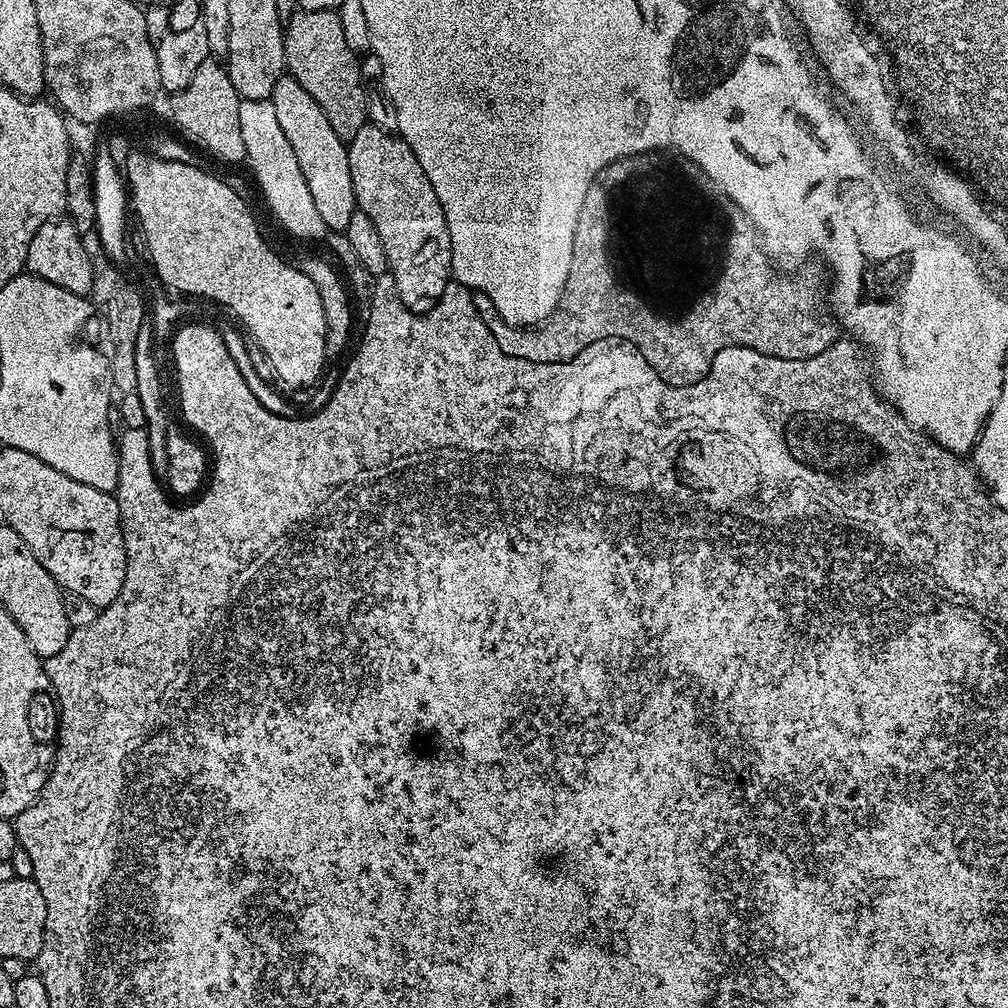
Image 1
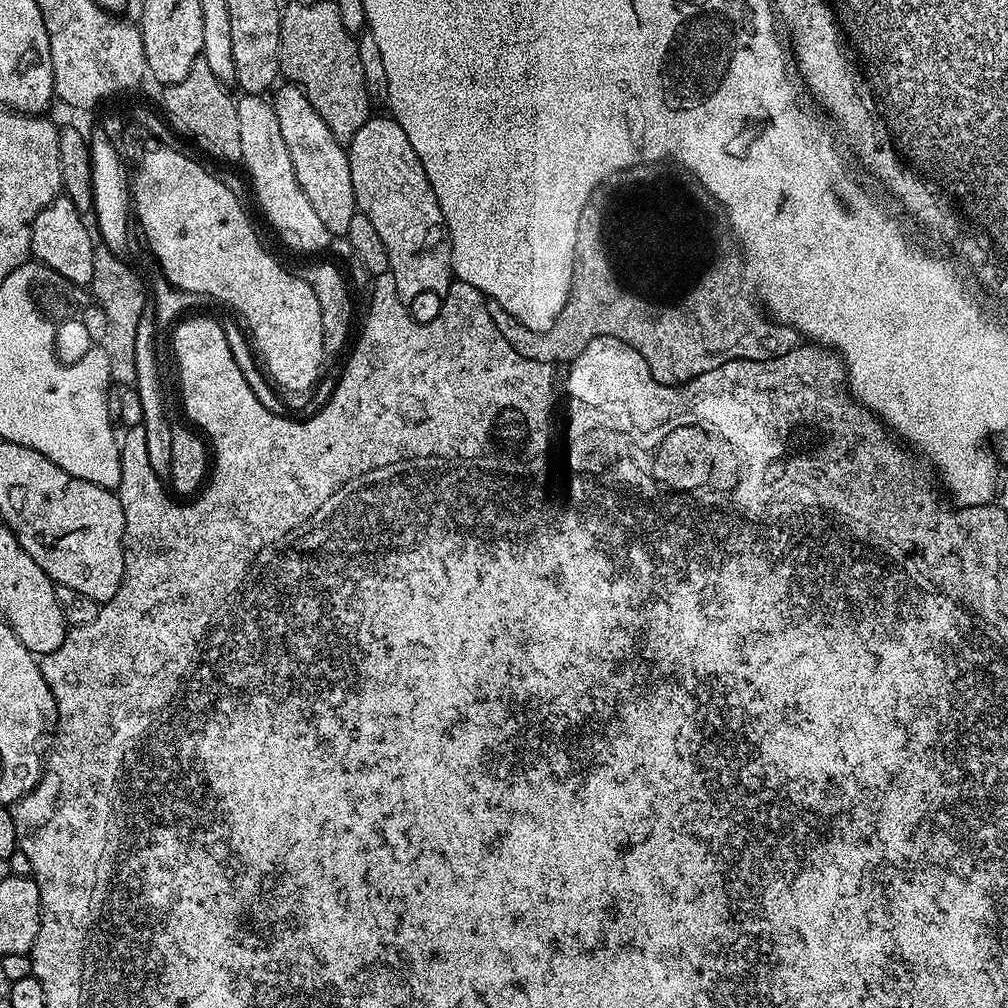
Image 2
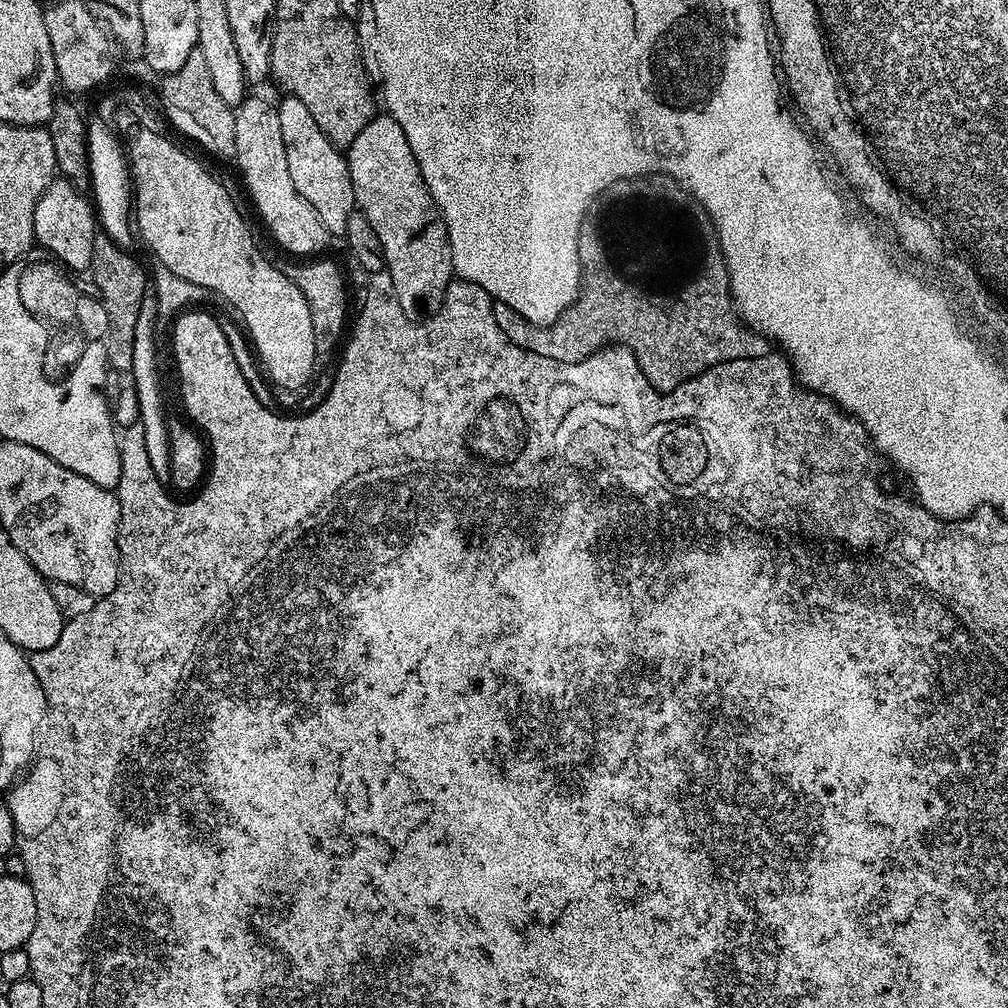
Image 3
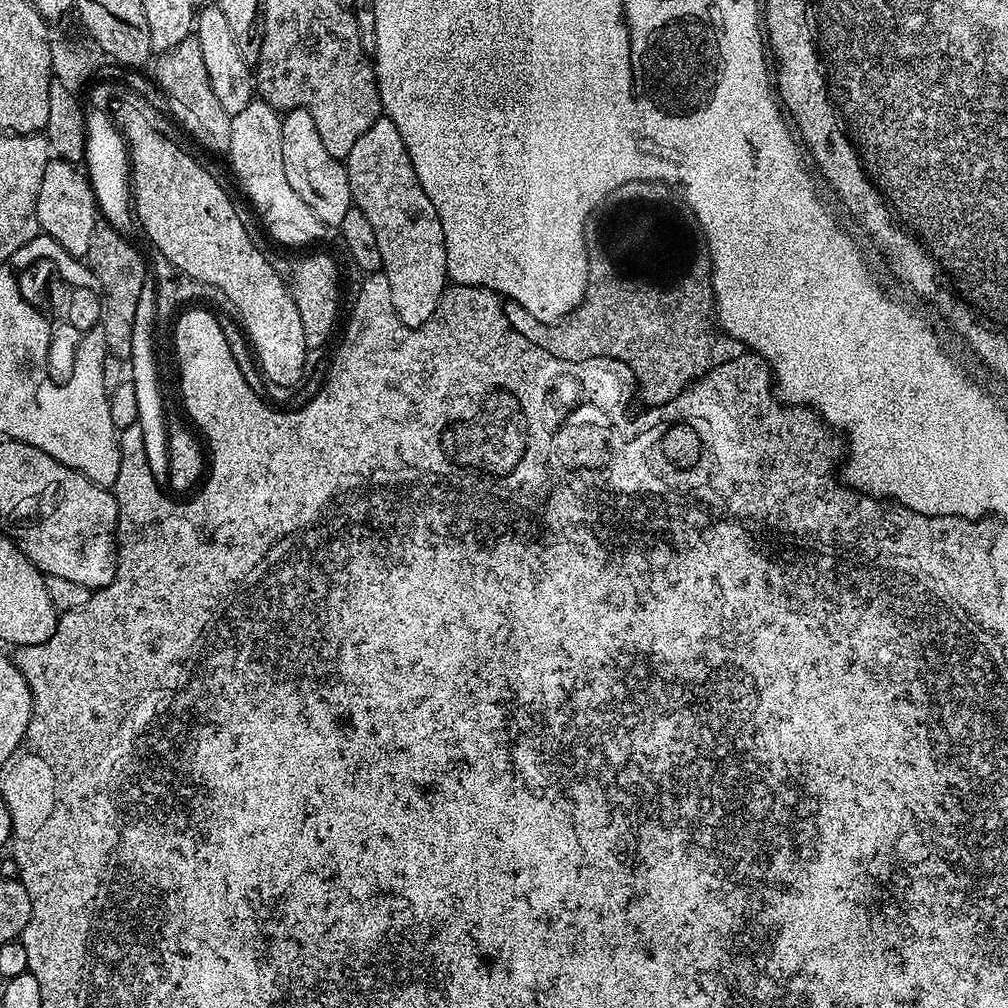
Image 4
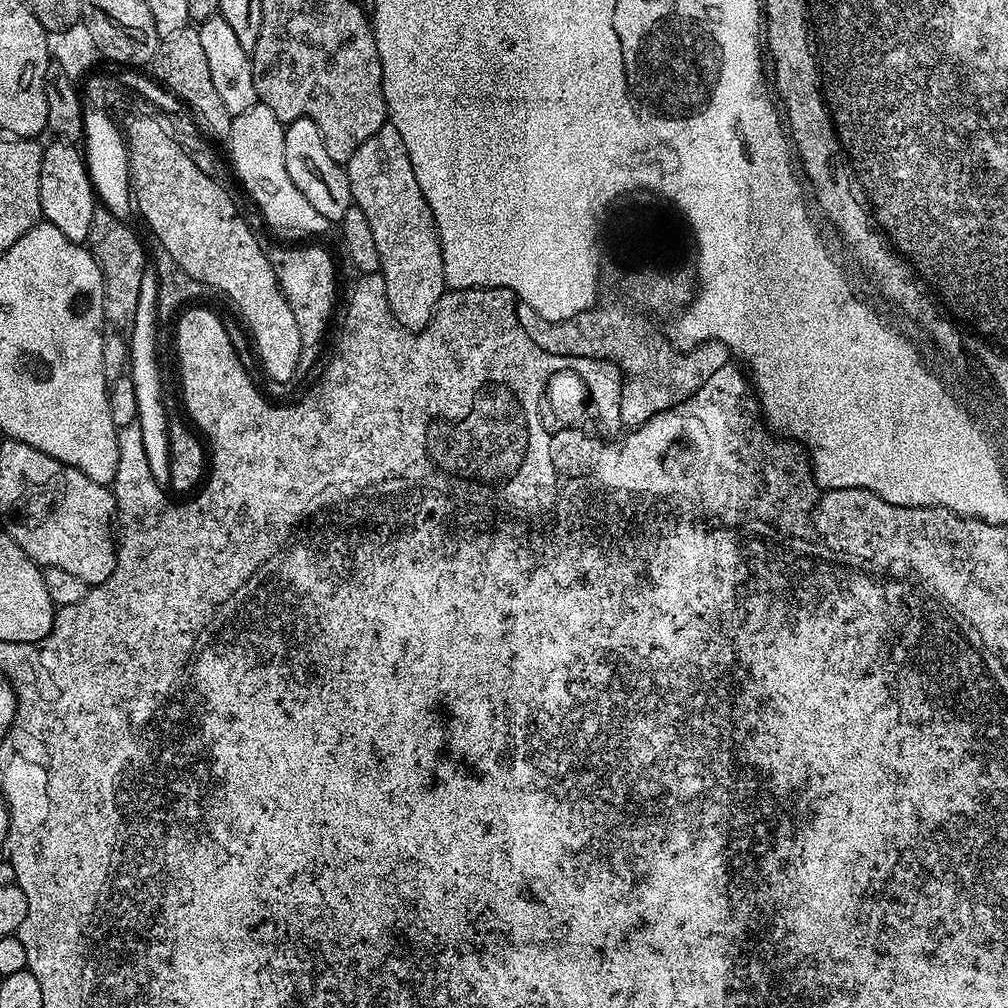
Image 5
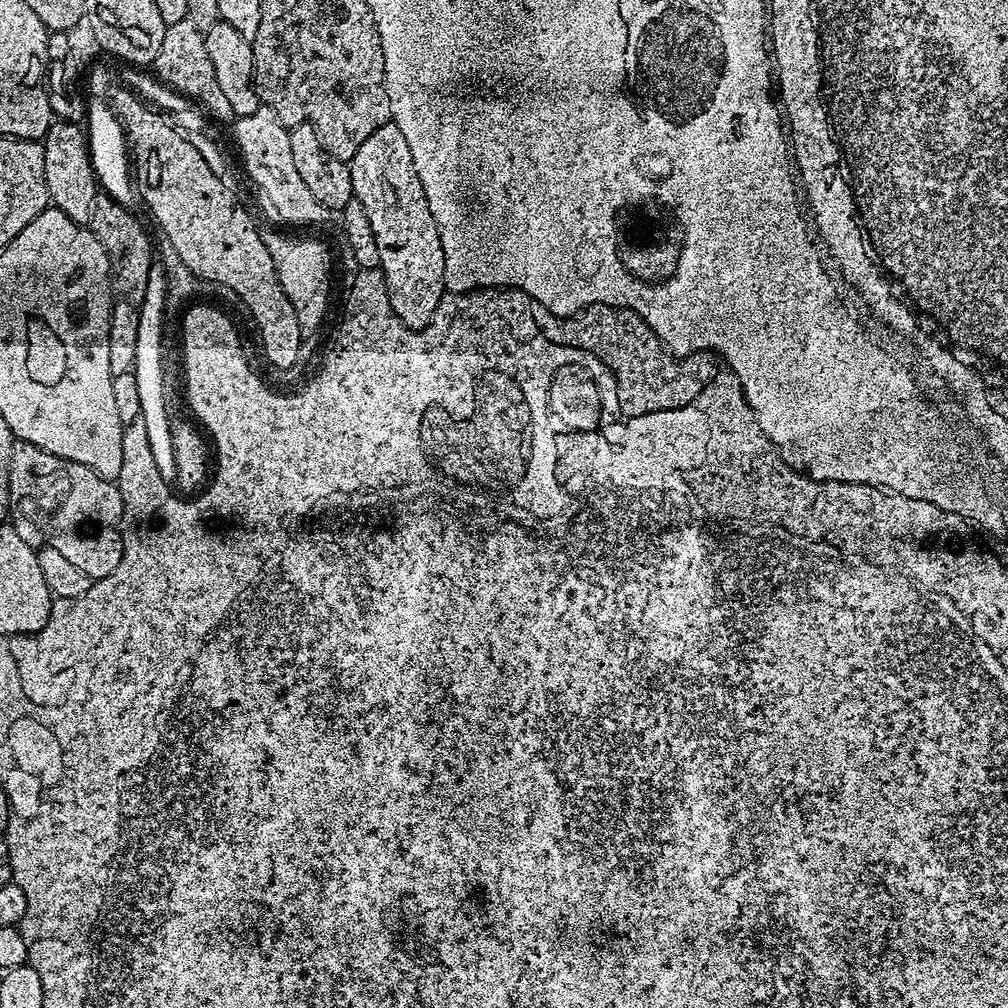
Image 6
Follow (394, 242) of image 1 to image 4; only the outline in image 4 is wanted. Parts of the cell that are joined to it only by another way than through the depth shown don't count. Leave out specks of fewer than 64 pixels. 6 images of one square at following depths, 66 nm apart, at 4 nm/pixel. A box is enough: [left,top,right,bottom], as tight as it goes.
[346,115,449,328]

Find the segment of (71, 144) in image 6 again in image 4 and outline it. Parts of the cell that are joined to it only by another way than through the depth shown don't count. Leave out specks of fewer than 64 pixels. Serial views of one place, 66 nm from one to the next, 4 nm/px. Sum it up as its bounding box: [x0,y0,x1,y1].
[36,157,98,258]

